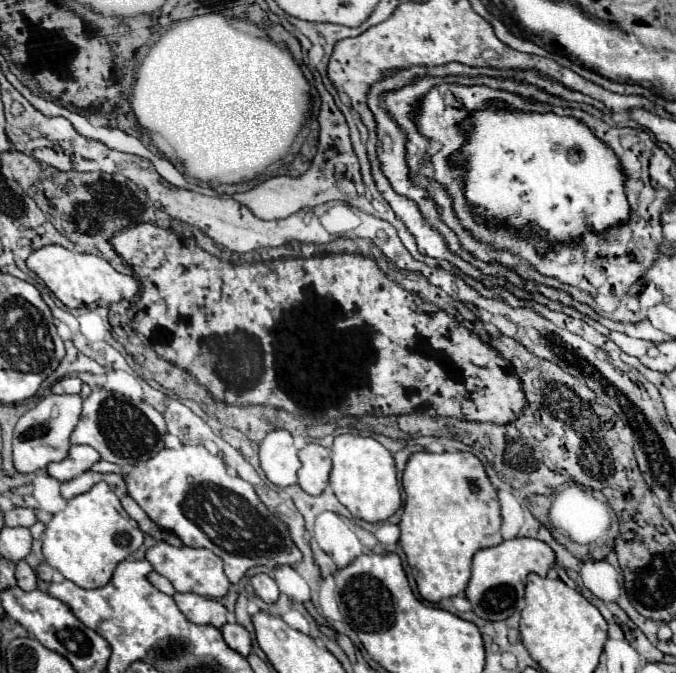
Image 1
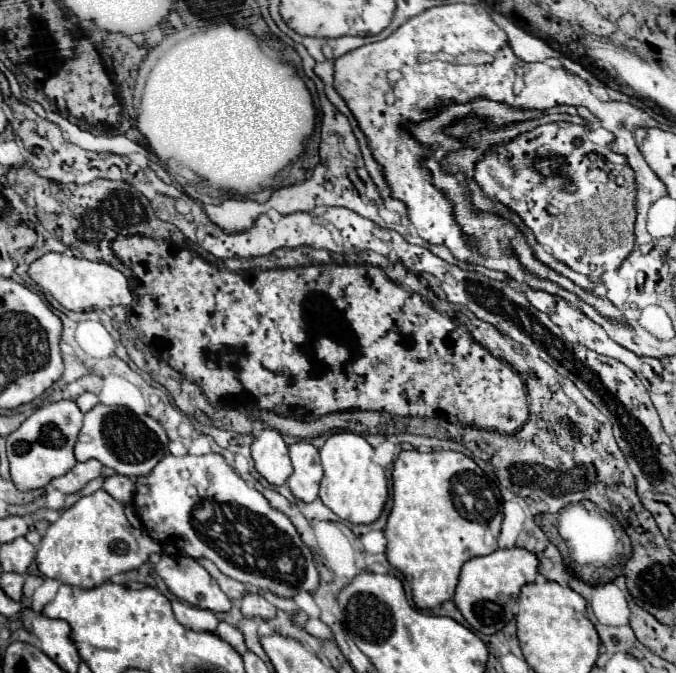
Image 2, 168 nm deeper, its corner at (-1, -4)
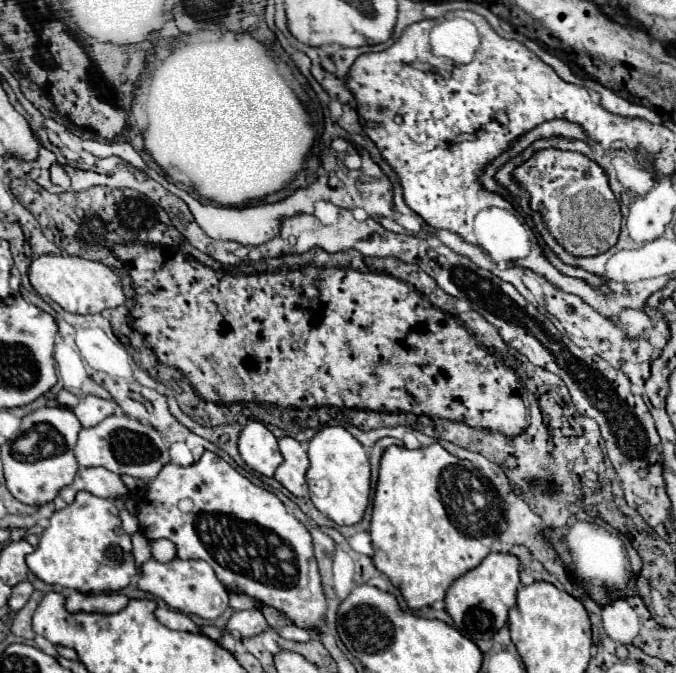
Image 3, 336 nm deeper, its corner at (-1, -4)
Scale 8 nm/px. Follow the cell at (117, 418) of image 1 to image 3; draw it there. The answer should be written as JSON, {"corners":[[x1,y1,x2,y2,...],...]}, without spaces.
{"corners":[[126,415,106,417,92,429,82,429,76,445,76,459,82,467,104,467,118,475,130,475,136,479,154,479,164,465,170,463,168,447,160,433,142,421,134,421]]}

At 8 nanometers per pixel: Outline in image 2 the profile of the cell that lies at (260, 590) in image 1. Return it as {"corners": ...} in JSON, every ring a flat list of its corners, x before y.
{"corners":[[246,593,242,599,242,615,246,615,246,617,270,619,276,615,276,611,278,609,258,593]]}

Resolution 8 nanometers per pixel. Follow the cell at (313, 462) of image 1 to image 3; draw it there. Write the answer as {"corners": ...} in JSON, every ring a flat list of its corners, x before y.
{"corners":[[282,437,278,439,278,447,280,447,284,461,276,469,274,479,280,481,292,495,306,497,308,485,304,481,304,473,308,469,308,457,306,457,304,445,292,437]]}

